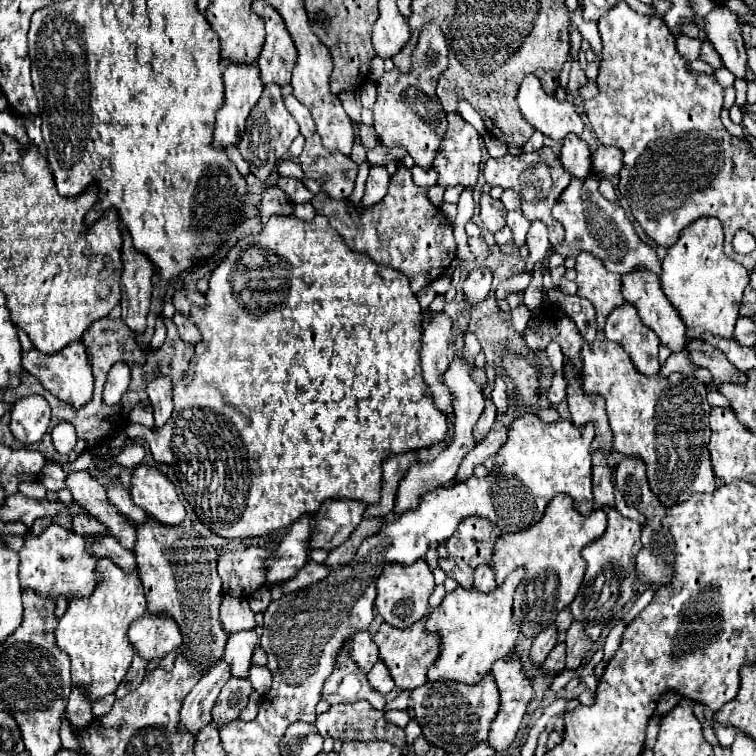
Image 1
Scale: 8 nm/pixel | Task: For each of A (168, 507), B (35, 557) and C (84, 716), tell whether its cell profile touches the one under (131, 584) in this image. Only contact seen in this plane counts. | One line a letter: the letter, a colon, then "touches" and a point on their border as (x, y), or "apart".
A: apart
B: touches (97, 579)
C: touches (83, 689)

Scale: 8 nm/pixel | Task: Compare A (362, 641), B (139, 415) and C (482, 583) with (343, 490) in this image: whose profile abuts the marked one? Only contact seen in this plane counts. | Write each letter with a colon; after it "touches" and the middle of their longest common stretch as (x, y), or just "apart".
A: apart
B: touches (141, 426)
C: apart

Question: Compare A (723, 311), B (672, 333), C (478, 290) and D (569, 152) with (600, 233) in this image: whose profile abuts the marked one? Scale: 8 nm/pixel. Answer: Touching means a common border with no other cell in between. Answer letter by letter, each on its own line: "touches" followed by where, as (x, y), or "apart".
A: touches (661, 268)
B: touches (643, 269)
C: apart
D: touches (581, 179)

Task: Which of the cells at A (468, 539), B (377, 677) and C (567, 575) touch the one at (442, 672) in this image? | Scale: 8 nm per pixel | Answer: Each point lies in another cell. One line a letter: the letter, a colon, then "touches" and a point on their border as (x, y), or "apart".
A: touches (465, 588)
B: apart
C: touches (514, 594)

